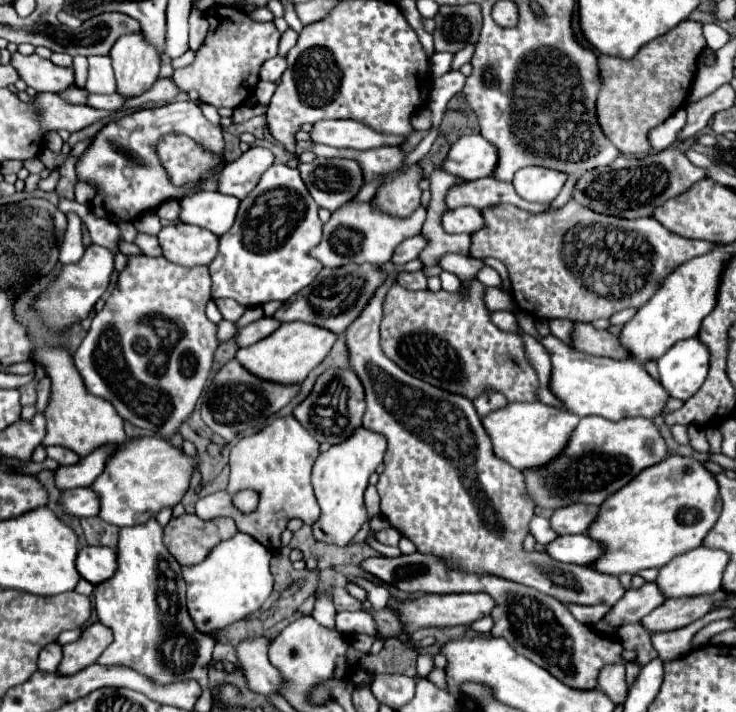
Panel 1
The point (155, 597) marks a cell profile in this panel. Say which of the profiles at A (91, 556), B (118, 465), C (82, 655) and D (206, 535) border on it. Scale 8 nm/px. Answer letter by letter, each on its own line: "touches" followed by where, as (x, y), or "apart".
A: touches (114, 572)
B: touches (139, 524)
C: touches (110, 642)
D: touches (168, 550)

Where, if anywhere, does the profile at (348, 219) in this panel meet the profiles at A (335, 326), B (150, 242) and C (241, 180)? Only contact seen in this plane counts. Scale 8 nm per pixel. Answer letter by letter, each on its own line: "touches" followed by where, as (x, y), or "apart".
A: touches (349, 263)
B: apart
C: apart

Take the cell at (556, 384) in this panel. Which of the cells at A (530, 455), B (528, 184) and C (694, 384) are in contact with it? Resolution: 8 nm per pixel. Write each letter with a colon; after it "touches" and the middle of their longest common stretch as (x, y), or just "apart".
A: touches (570, 411)
B: apart
C: touches (664, 388)

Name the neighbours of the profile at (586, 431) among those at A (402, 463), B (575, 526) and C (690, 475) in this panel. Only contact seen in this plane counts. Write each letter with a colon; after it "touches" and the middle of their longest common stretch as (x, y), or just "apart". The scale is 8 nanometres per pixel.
A: touches (525, 490)
B: touches (577, 503)
C: touches (632, 478)

